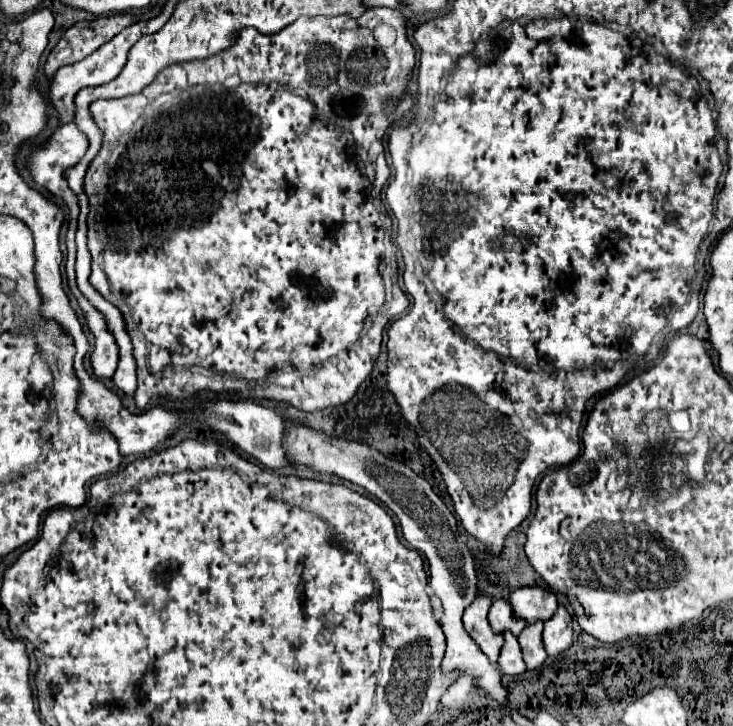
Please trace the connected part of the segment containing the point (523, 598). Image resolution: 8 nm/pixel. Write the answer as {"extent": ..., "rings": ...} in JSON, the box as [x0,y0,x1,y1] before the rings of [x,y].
{"extent":[510,586,558,622],"rings":[[[524,586],[516,588],[510,596],[510,604],[514,612],[524,618],[526,622],[536,622],[536,620],[548,620],[556,608],[558,600],[552,590],[540,588],[540,586]]]}

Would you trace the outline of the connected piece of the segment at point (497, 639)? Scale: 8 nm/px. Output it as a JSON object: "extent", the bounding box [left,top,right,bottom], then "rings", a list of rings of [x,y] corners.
{"extent":[464,592,504,664],"rings":[[[478,592],[476,600],[468,606],[468,610],[464,610],[464,628],[472,636],[472,640],[480,646],[480,650],[488,656],[488,660],[496,664],[504,636],[502,632],[496,632],[488,622],[490,604],[492,600],[486,594]]]}

